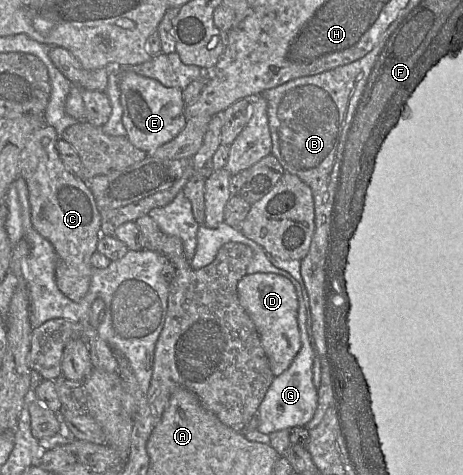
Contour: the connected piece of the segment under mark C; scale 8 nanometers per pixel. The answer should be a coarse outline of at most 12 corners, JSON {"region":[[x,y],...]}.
{"region":[[56,130],[21,151],[33,228],[54,247],[56,284],[79,302],[90,286],[101,218],[68,171]]}

